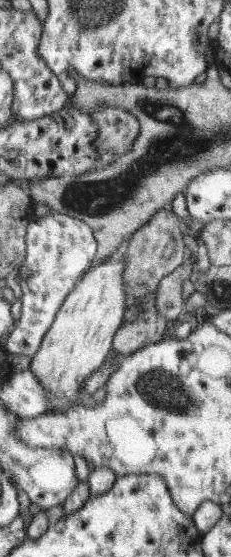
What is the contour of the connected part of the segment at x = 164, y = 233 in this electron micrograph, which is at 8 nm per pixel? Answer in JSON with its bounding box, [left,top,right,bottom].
[123,205,185,303]

